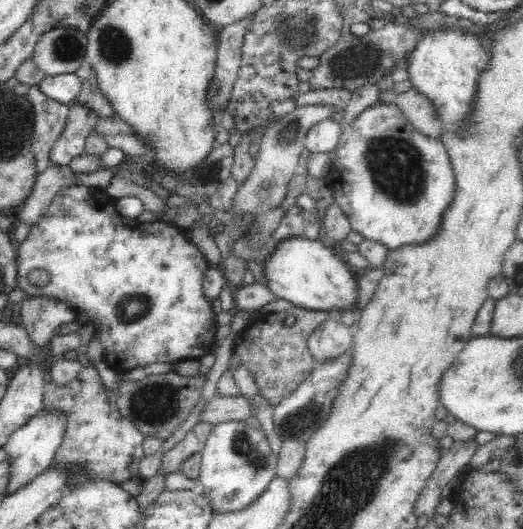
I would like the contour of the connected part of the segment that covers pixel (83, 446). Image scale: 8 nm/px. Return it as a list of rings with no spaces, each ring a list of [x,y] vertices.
[[[86,364],[78,377],[67,385],[58,386],[48,381],[44,390],[43,407],[58,410],[66,416],[66,434],[53,458],[52,466],[91,469],[93,474],[89,479],[105,479],[114,484],[138,476],[139,464],[146,452],[146,437],[108,403],[96,369]]]

